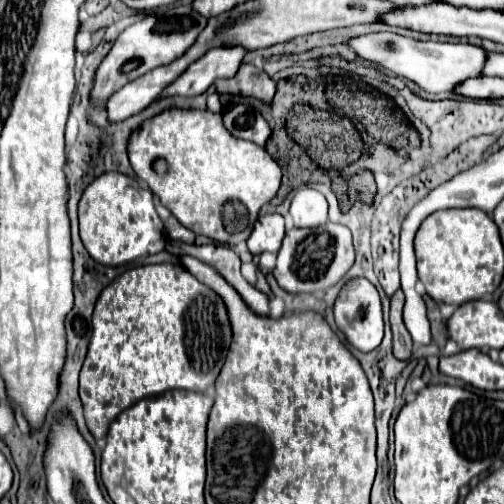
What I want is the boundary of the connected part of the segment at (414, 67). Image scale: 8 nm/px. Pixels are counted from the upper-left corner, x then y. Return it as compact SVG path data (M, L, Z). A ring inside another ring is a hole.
M390 32L380 34L366 34L360 38L348 40L350 46L368 62L380 64L388 70L392 70L398 76L404 76L412 82L416 82L426 92L442 94L442 92L454 92L458 84L462 84L468 78L480 78L482 68L486 64L488 52L484 48L462 44L462 42L418 42L412 38L404 38Z

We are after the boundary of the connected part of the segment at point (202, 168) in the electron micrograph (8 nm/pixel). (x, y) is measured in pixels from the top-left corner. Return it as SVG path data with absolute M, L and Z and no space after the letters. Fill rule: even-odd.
M168 108L154 118L146 120L136 128L128 138L128 158L130 166L140 180L148 184L148 188L160 198L160 202L178 218L182 226L188 230L208 236L218 244L238 244L244 242L252 230L252 224L258 218L258 210L268 204L278 188L282 170L278 162L262 148L248 140L234 138L224 122L222 114L214 114L210 110L182 110L182 108ZM156 160L166 162L166 172L156 172Z

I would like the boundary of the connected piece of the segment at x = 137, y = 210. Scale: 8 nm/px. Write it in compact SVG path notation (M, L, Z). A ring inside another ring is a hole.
M104 172L94 178L82 194L78 214L84 248L100 264L118 266L164 250L164 224L156 214L152 192L122 172Z

